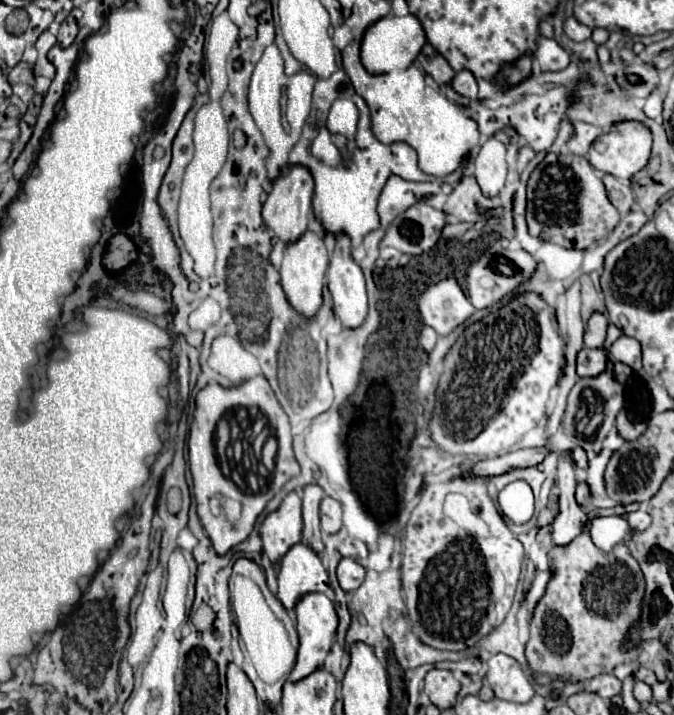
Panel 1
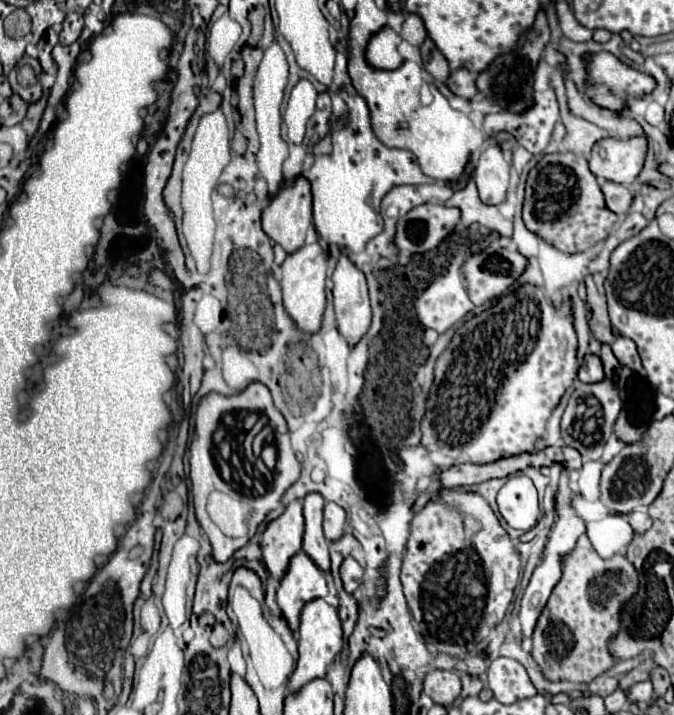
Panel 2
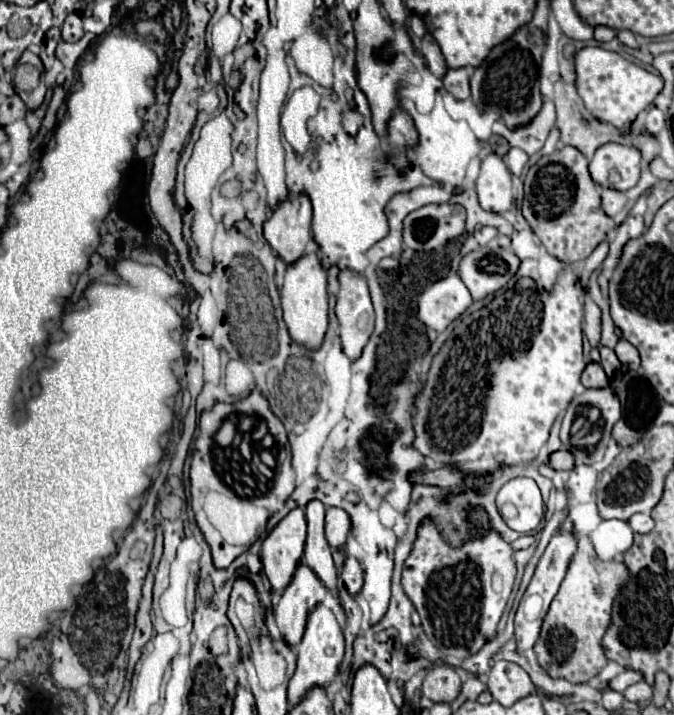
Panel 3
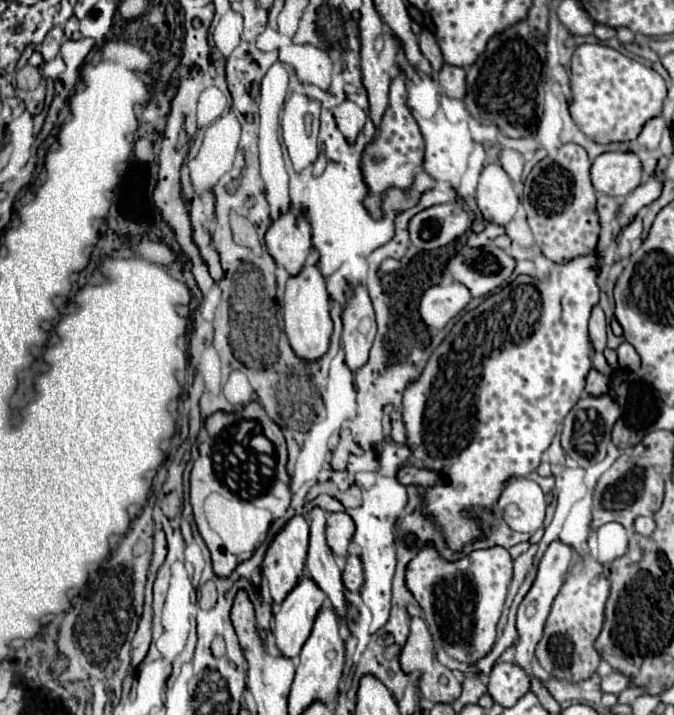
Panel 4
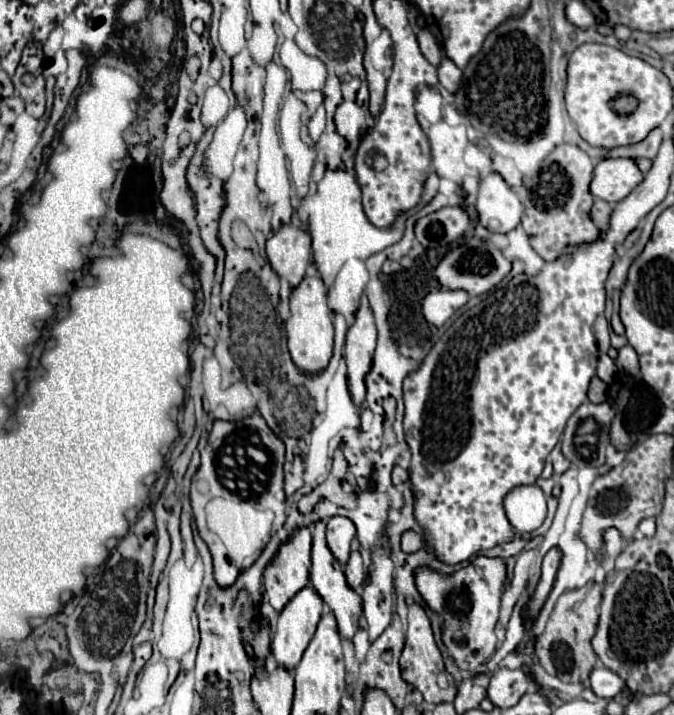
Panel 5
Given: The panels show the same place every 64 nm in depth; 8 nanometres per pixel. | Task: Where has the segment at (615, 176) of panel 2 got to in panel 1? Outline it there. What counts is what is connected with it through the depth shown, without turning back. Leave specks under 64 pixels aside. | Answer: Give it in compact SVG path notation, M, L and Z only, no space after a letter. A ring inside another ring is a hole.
M640 122L614 124L608 134L604 134L602 138L598 138L592 144L592 148L588 152L588 162L604 174L632 180L632 176L646 166L646 162L650 158L650 146L652 146L652 136L650 136L648 128L644 128Z

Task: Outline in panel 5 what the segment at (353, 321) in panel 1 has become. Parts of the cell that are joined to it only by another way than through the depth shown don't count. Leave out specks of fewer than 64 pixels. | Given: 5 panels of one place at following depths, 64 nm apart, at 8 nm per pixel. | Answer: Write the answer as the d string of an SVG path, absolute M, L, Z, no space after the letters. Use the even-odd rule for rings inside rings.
M362 298L362 306L354 316L354 322L346 336L346 348L344 358L348 366L348 384L354 398L354 404L358 406L358 412L362 412L364 396L366 396L366 384L364 376L368 376L368 368L372 368L372 352L376 350L376 326L372 312L368 308L368 298Z

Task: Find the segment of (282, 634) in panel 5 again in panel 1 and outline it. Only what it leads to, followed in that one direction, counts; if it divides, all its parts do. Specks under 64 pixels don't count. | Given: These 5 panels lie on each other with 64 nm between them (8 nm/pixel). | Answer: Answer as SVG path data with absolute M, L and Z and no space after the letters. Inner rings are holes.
M296 544L280 562L278 570L278 600L292 612L296 600L304 592L326 592L328 590L328 572L320 556L310 550L306 544Z

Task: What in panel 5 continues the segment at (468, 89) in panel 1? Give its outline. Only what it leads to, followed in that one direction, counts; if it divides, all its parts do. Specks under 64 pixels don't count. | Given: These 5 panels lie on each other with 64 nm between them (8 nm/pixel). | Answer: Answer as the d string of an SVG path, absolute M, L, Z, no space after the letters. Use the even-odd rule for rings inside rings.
M444 56L438 66L440 86L444 86L448 92L454 92L460 86L460 78L462 78L462 70L456 64L452 64L452 60L448 60L448 56Z

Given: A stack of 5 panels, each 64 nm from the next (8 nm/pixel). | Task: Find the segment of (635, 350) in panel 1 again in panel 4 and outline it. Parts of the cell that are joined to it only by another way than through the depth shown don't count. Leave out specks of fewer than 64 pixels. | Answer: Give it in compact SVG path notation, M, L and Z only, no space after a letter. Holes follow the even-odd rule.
M628 342L620 344L616 352L618 352L618 366L620 368L628 368L632 372L640 370L640 356L638 356L638 352Z

